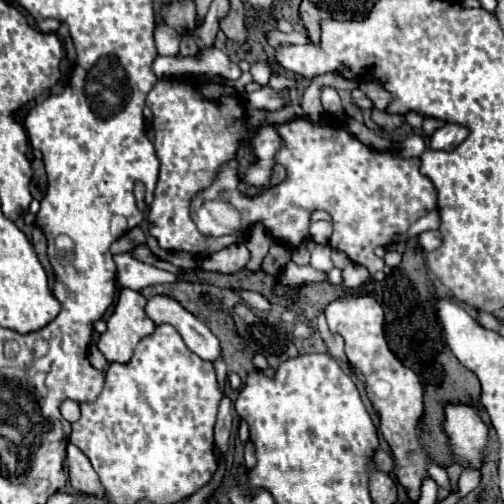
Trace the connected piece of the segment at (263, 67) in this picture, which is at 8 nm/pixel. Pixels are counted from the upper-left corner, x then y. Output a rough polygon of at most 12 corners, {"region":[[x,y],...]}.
{"region":[[266,63],[252,65],[250,73],[256,83],[266,85],[272,69]]}

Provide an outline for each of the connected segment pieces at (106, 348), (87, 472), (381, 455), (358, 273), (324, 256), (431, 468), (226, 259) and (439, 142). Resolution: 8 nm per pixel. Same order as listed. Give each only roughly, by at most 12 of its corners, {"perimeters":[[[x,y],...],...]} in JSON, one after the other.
{"perimeters":[[[120,291],[98,339],[110,363],[130,361],[134,347],[154,333],[148,299]],[[66,447],[70,483],[84,495],[104,497],[88,457]],[[376,451],[374,463],[380,471],[390,473],[394,459],[386,451]],[[350,263],[342,269],[342,285],[356,289],[370,279],[368,271]],[[316,245],[310,265],[318,271],[332,269],[330,245]],[[428,461],[428,473],[440,487],[452,491],[444,467]],[[244,243],[208,255],[200,267],[236,273],[250,261]],[[446,123],[434,131],[430,149],[454,149],[468,137],[464,125]]]}

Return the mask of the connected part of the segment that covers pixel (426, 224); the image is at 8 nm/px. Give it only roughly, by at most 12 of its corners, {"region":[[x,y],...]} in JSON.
{"region":[[430,211],[418,219],[404,239],[420,235],[422,231],[438,229],[440,215],[438,211]]}

